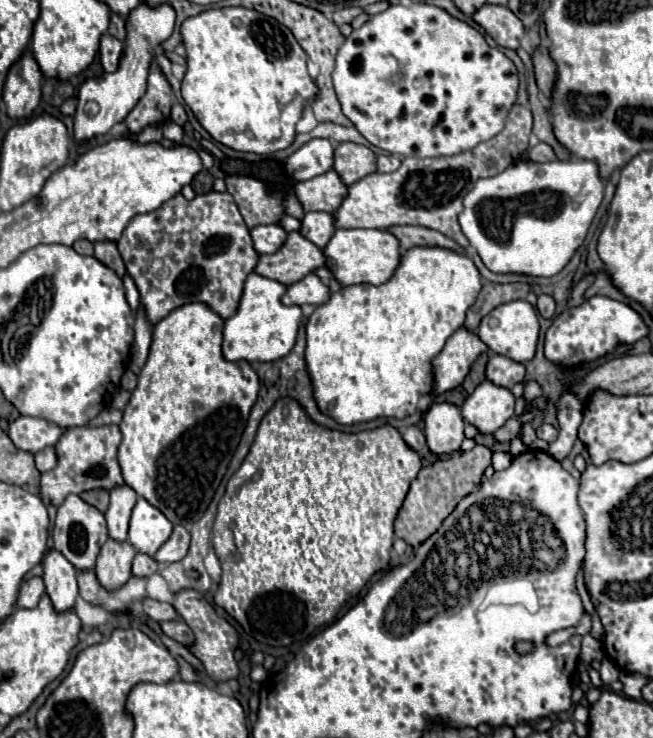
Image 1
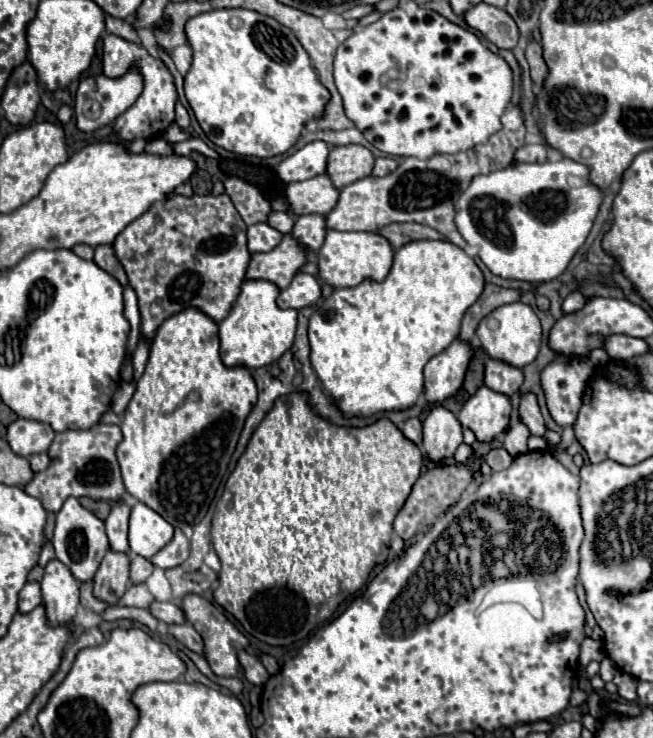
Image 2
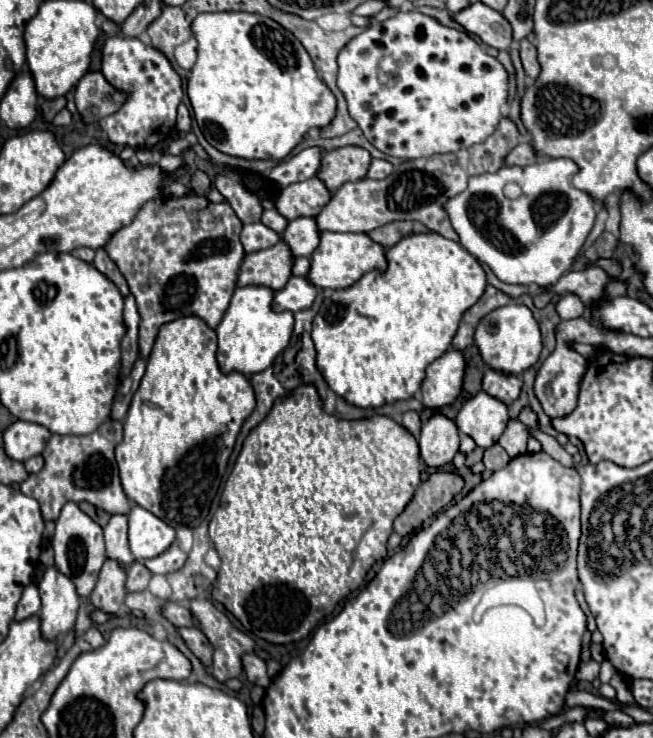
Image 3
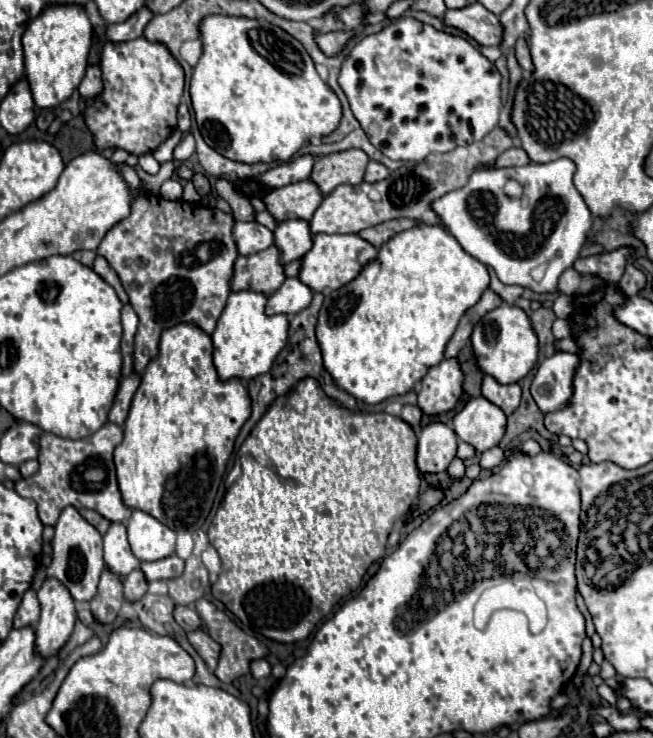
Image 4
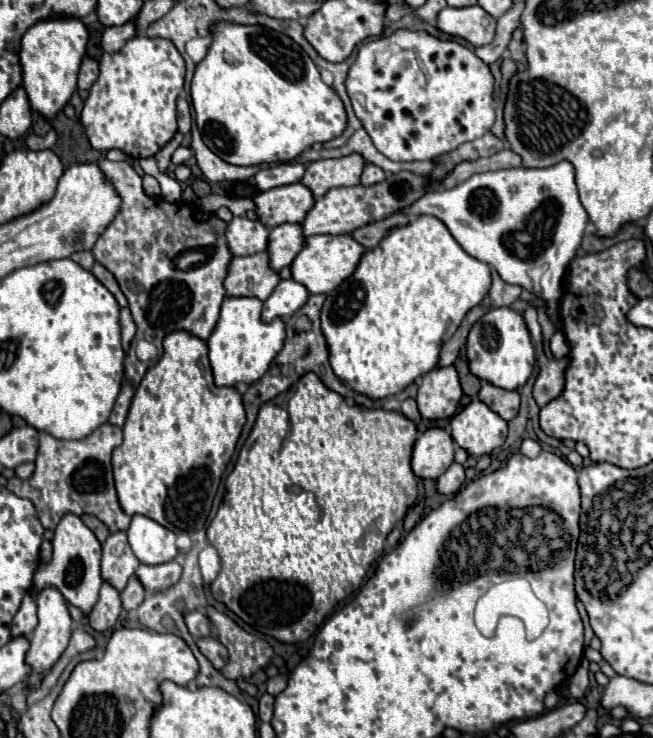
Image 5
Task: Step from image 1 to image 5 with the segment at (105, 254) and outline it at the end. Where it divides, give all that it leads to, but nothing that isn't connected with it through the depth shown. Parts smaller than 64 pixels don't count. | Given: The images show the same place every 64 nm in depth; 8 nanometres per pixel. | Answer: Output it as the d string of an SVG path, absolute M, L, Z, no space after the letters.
M94 264L94 268L92 268L92 274L112 292L112 296L116 298L116 302L120 304L120 308L126 308L128 306L128 302L126 302L126 296L120 292L120 288L118 288L118 282L114 280L114 276L104 268L104 266L100 266L100 264Z

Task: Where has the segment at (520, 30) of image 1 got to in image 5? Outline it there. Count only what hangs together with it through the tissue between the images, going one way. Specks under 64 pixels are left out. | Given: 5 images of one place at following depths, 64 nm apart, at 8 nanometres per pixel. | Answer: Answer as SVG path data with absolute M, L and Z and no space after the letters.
M480 6L444 8L438 12L436 28L448 36L464 38L472 46L490 44L496 30L496 20Z

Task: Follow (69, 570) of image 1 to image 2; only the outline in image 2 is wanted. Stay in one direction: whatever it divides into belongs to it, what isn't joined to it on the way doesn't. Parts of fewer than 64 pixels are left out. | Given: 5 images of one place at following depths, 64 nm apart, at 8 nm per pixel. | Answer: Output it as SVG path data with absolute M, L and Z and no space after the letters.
M50 560L44 568L44 578L40 582L42 598L46 608L46 618L52 628L66 626L76 616L80 586L70 574L70 570L58 562Z

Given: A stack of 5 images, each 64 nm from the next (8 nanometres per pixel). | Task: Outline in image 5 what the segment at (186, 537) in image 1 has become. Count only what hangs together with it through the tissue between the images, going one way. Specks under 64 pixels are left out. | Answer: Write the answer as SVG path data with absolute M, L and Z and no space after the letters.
M174 560L166 564L158 564L158 566L140 564L140 568L136 570L138 580L144 584L144 590L150 594L170 588L172 584L176 584L180 574L182 574L182 568Z

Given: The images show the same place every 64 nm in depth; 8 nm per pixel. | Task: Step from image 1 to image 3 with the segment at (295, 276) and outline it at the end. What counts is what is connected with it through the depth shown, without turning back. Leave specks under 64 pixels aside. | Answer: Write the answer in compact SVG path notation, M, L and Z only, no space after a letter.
M284 242L274 244L272 248L246 254L240 272L238 272L238 288L244 286L266 286L272 290L284 288L286 280L292 276L292 256Z

